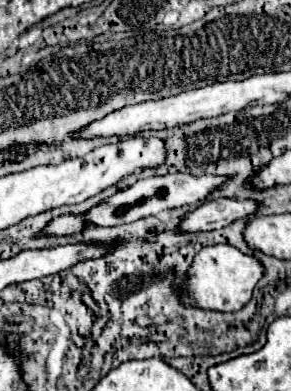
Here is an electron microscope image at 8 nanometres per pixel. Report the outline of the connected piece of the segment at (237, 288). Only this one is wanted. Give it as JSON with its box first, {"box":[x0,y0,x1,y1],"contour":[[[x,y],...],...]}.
{"box":[185,245,265,311],"contour":[[[231,245],[203,247],[189,269],[189,279],[185,281],[185,287],[189,287],[193,293],[193,305],[201,309],[239,311],[251,301],[251,293],[259,279],[263,277],[263,271],[265,267],[257,257],[241,253],[237,247]]]}

